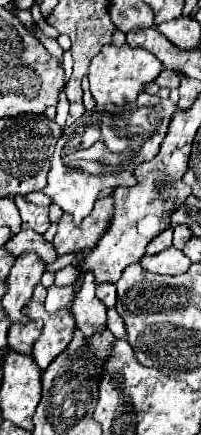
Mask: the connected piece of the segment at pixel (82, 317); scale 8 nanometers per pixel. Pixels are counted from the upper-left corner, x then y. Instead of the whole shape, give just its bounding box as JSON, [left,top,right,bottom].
[72,274,108,338]

